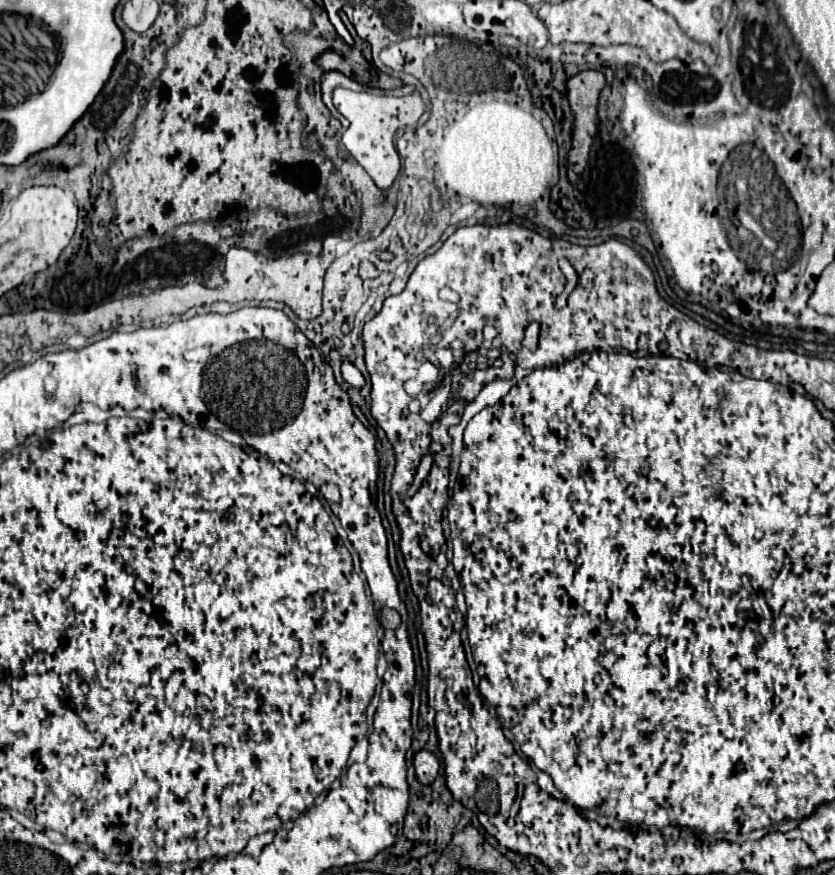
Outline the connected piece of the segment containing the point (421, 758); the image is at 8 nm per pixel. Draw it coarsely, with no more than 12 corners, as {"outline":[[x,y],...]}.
{"outline":[[428,749],[414,755],[416,777],[432,783],[440,769],[436,755]]}

